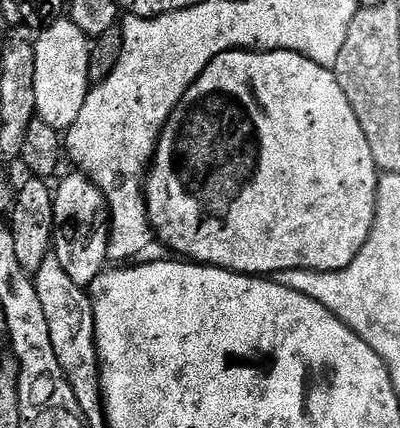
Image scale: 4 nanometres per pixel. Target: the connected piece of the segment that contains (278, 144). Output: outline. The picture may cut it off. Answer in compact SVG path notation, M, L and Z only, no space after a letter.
M227 50L214 60L194 80L194 84L182 96L176 110L168 117L167 124L160 132L160 141L156 143L156 152L150 163L150 169L146 174L146 201L148 204L148 221L157 239L164 241L172 250L177 250L177 255L191 260L197 264L221 266L224 270L234 270L237 274L251 274L253 276L279 276L293 270L307 270L309 272L327 272L329 270L341 270L346 268L356 259L356 254L364 246L372 230L373 220L376 214L376 179L378 171L374 164L374 156L370 156L370 143L366 140L366 132L362 132L362 124L358 124L358 116L354 116L354 108L350 108L350 100L346 100L346 92L342 92L342 84L338 84L335 73L326 67L320 67L314 61L298 52L289 50Z

